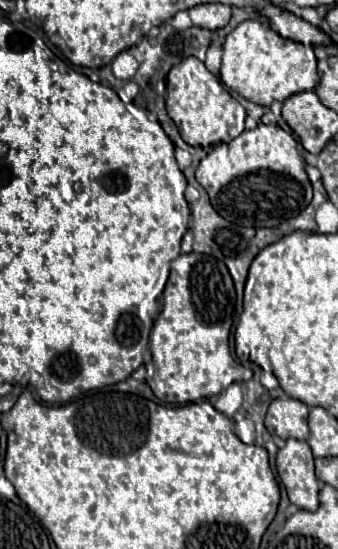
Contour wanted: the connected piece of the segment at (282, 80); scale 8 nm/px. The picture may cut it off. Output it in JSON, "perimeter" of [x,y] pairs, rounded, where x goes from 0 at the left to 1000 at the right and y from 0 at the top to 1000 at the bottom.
{"perimeter":[[[769,35],[716,38],[686,60],[669,64],[657,89],[657,151],[757,191],[793,195],[805,184],[840,184],[858,173],[932,162],[944,151],[926,86],[828,67]]]}

